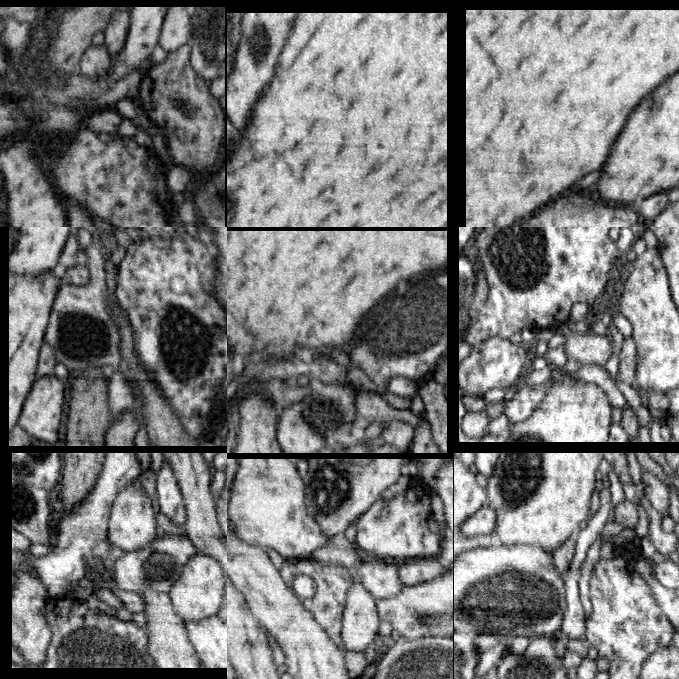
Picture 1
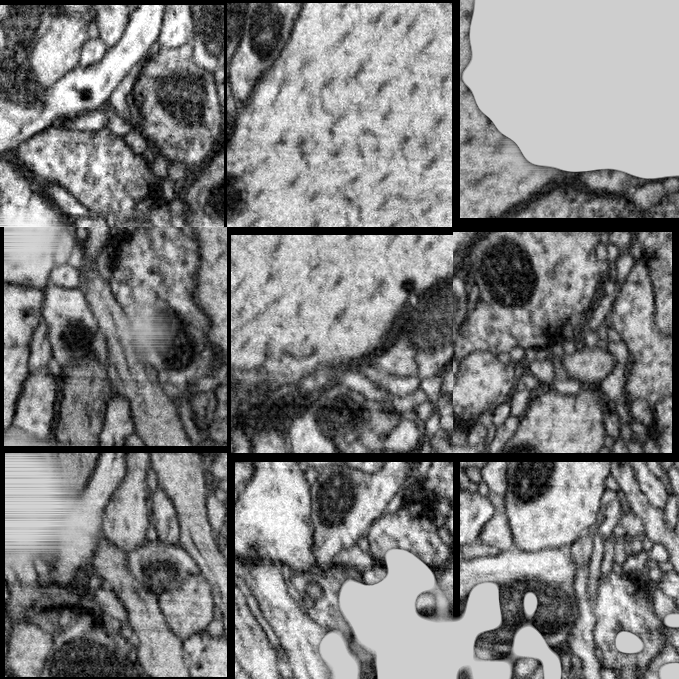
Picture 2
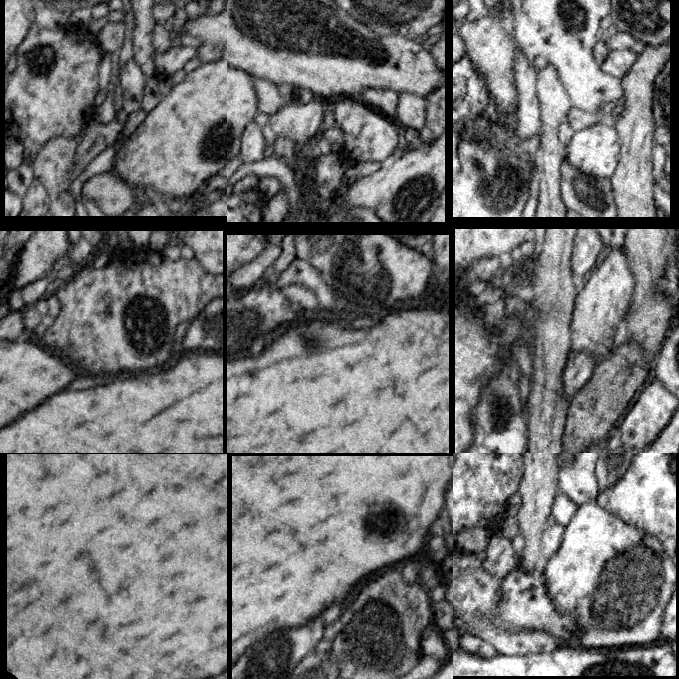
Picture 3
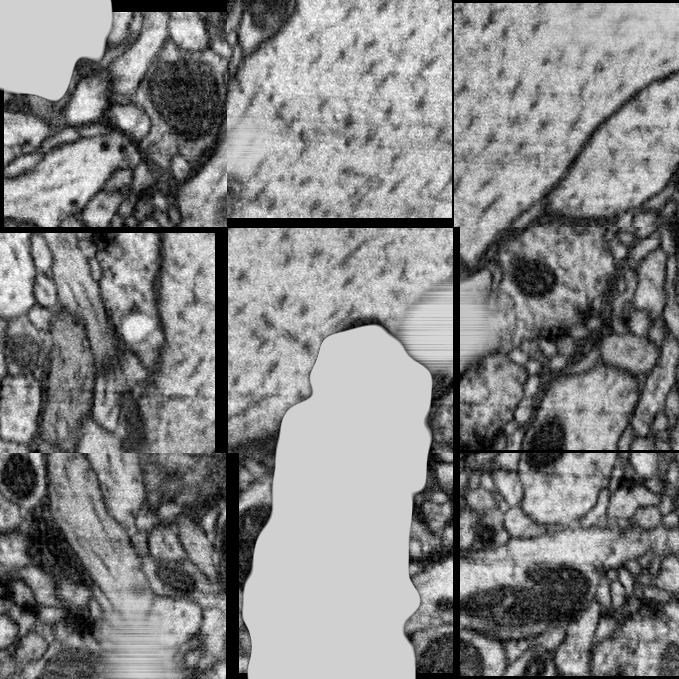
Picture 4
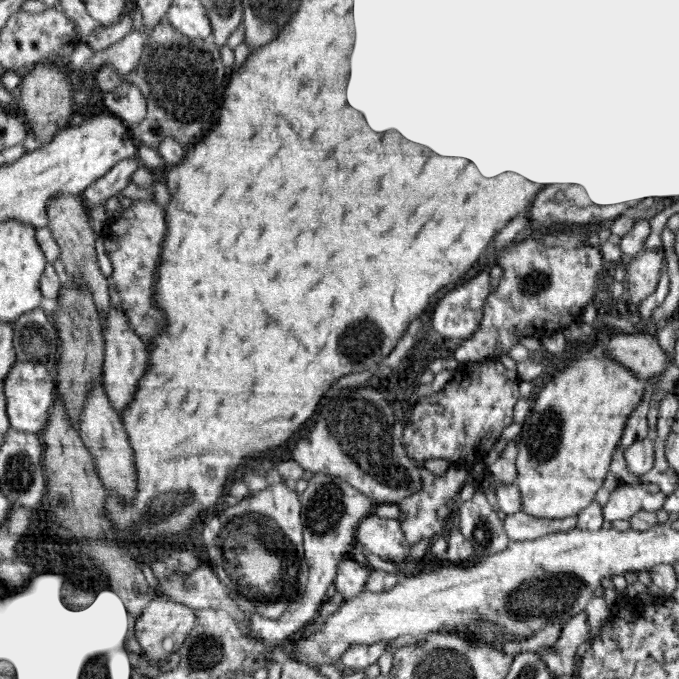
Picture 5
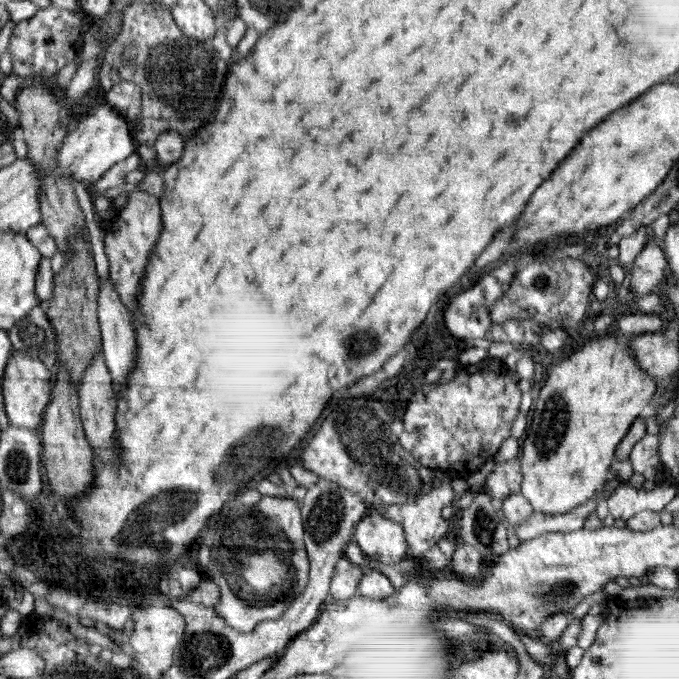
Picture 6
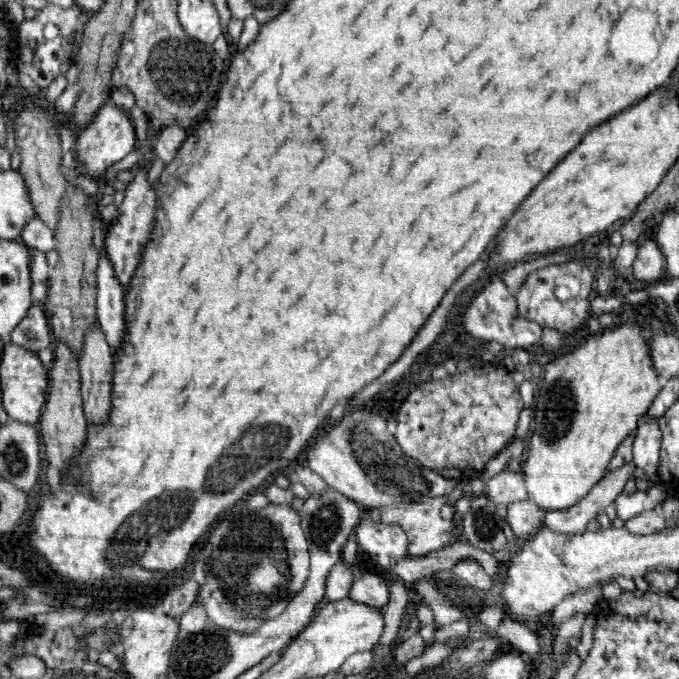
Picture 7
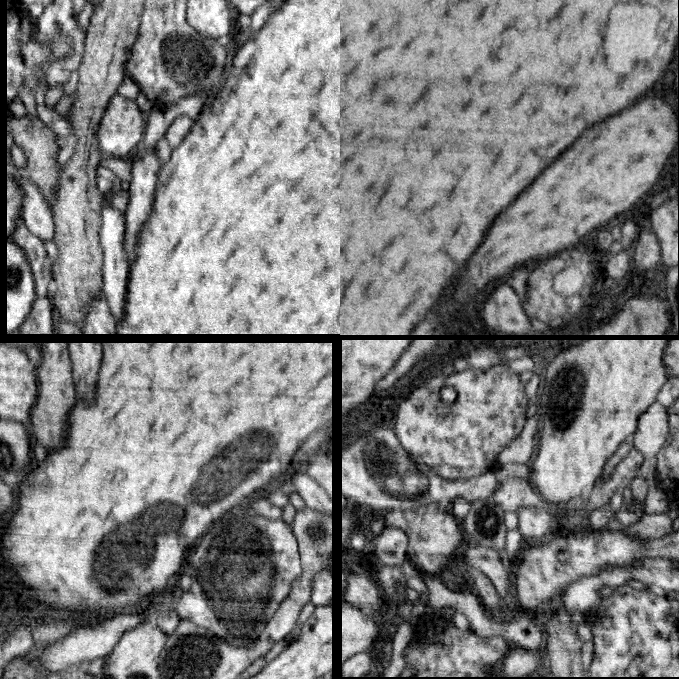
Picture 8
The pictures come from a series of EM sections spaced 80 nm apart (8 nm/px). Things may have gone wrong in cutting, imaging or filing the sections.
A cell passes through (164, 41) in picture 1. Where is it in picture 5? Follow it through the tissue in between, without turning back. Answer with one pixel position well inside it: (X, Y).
(188, 14)

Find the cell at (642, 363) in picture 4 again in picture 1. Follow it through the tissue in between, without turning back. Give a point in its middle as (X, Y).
(588, 349)

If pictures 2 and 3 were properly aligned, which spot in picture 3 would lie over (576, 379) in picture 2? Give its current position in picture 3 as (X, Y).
(140, 191)

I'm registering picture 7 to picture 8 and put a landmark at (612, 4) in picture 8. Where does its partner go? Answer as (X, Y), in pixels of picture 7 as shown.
(614, 9)

